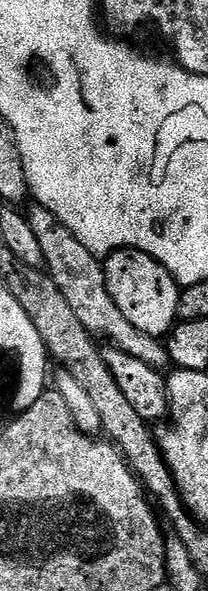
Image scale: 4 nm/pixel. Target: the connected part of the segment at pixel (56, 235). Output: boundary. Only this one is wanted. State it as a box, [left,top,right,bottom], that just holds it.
[30,210,170,368]

